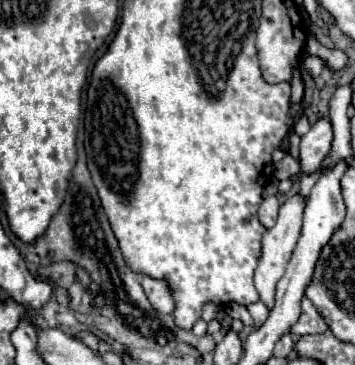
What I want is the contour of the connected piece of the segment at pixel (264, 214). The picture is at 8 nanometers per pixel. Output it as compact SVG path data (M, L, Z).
M268 196L268 198L262 200L260 210L258 210L258 218L260 218L260 222L262 222L266 228L272 228L272 226L276 224L278 208L280 208L280 202L278 202L276 196Z

